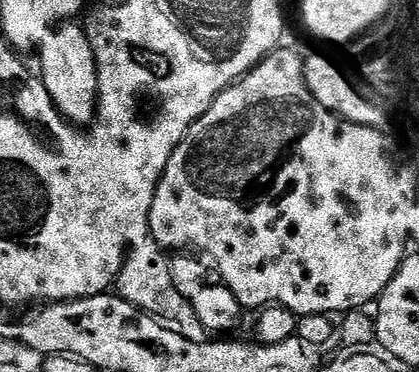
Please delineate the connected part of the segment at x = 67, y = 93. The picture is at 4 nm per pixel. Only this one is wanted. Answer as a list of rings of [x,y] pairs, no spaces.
[[[62,23],[42,41],[42,74],[40,80],[54,101],[54,108],[67,117],[74,127],[86,127],[98,112],[98,64],[86,38],[86,30],[78,23]]]

